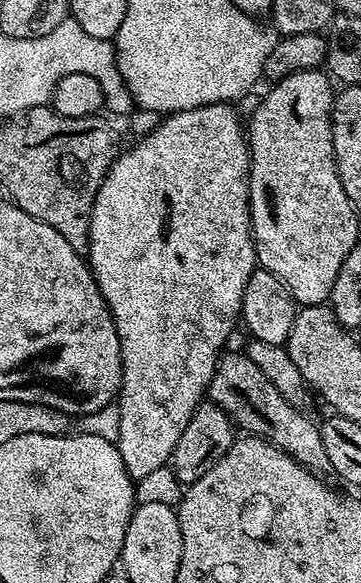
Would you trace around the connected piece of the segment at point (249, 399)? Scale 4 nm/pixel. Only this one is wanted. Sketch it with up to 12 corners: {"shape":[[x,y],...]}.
{"shape":[[245,352],[223,353],[209,401],[239,431],[329,475],[319,423]]}

